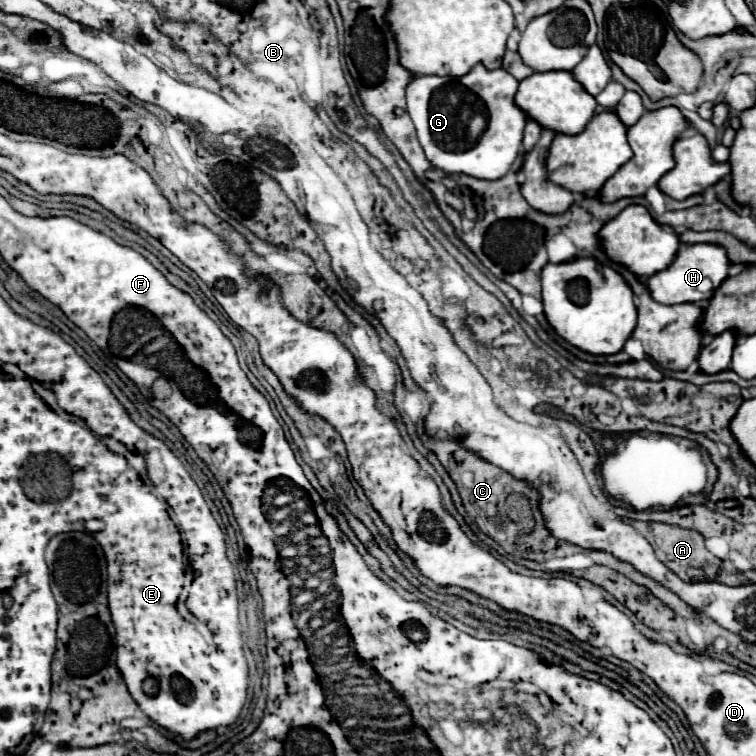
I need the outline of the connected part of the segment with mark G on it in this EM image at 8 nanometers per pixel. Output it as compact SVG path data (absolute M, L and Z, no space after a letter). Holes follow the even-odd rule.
M476 64L468 74L460 78L442 78L442 76L414 76L406 88L406 110L416 126L420 146L428 162L452 174L466 174L480 180L498 180L502 178L514 158L522 150L522 132L526 126L524 112L514 104L514 94L518 90L518 80L498 70L486 70L482 64ZM482 116L486 126L482 134L468 136L470 118Z

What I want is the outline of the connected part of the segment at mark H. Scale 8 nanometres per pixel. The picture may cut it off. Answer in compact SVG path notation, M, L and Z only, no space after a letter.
M682 244L676 252L674 262L666 270L650 276L646 280L646 288L650 290L652 298L660 304L682 304L682 302L708 300L720 286L720 282L726 278L728 266L730 266L730 260L726 258L726 250L722 246Z

